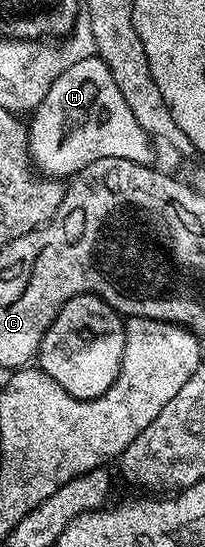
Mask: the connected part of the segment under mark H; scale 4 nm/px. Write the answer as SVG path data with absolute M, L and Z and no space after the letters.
M97 56L84 58L65 69L52 83L30 119L30 162L46 178L72 178L102 157L119 157L144 167L156 164L154 142L132 116L110 69Z

